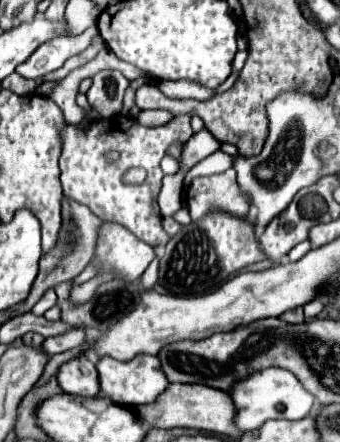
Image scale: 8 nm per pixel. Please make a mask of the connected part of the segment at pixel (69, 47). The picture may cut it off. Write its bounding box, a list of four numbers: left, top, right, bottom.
[17,26,97,78]

